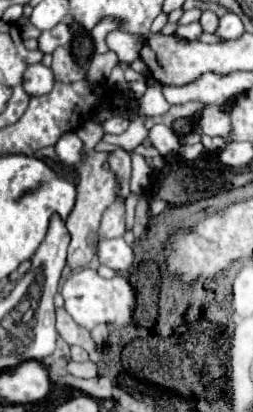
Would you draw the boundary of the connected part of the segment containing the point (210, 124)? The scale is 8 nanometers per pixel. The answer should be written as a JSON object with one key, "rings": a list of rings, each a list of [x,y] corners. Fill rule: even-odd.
{"rings":[[[203,107],[197,111],[197,127],[199,135],[229,135],[229,117],[225,107]]]}

